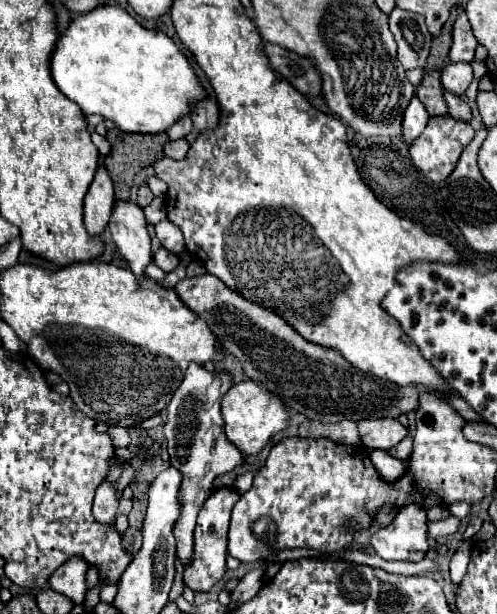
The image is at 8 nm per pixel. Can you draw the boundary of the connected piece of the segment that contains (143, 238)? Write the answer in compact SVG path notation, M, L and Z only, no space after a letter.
M117 199L109 219L109 231L121 255L129 263L129 269L137 275L145 275L145 265L151 261L151 239L147 233L147 221L143 209L131 199Z

